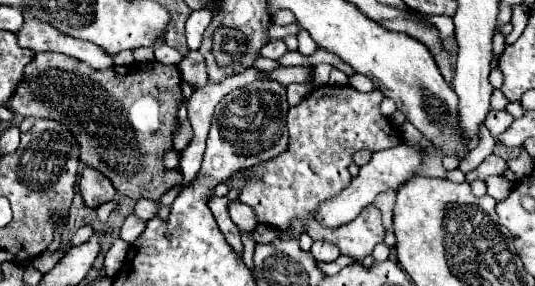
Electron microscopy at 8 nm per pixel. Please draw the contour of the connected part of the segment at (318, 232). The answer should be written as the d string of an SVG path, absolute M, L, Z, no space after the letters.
M369 205L359 214L357 220L345 224L345 228L333 228L333 232L325 232L325 228L313 228L309 236L313 240L327 240L339 246L341 254L361 262L373 252L375 244L383 242L385 238L381 218L380 210L374 205Z

